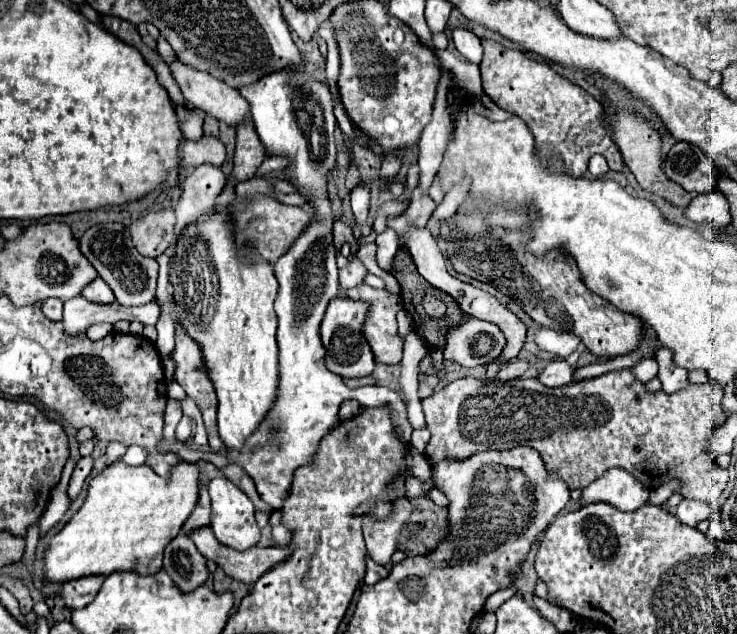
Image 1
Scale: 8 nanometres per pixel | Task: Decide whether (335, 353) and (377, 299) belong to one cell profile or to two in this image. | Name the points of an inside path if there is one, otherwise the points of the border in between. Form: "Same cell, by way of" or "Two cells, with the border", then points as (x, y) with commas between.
Two cells, with the border (348, 297), (355, 301), (365, 302), (368, 305), (362, 330), (377, 363)

